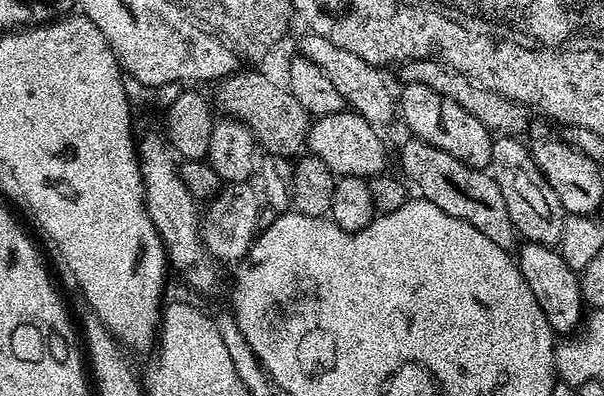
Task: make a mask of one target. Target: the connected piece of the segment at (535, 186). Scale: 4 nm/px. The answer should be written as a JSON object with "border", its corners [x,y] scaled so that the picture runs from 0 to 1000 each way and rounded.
{"border":[[[828,346],[816,359],[811,439],[831,477],[831,497],[838,497],[838,528],[844,528],[844,558],[851,558],[856,596],[876,614],[921,624],[937,551],[934,520],[882,407],[879,379],[861,359],[854,346]]]}

